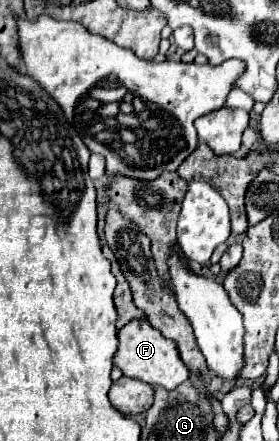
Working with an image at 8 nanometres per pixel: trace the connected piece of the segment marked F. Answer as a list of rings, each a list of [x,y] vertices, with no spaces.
[[[132,320],[124,328],[120,328],[118,342],[120,344],[118,344],[118,352],[114,354],[114,364],[126,376],[148,382],[152,388],[166,388],[166,390],[174,390],[188,380],[190,372],[178,354],[178,346],[166,340],[154,326],[142,320]]]

